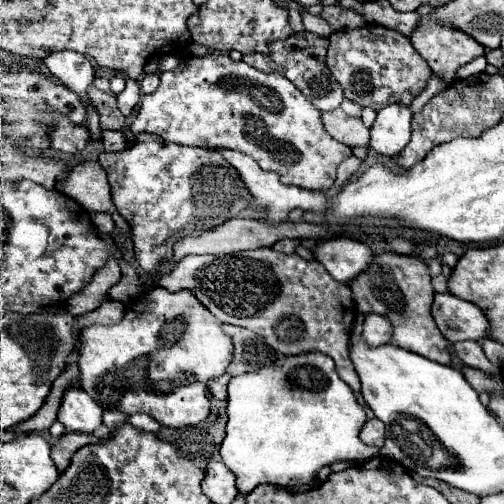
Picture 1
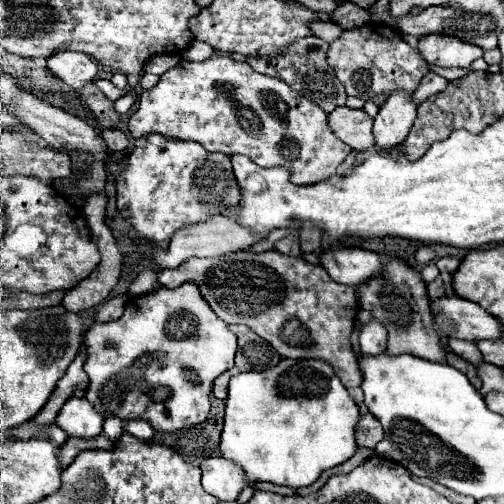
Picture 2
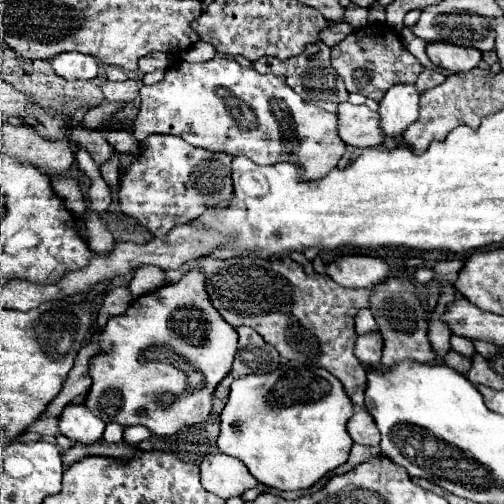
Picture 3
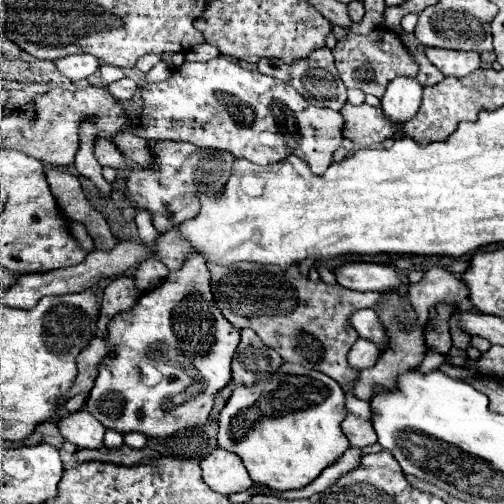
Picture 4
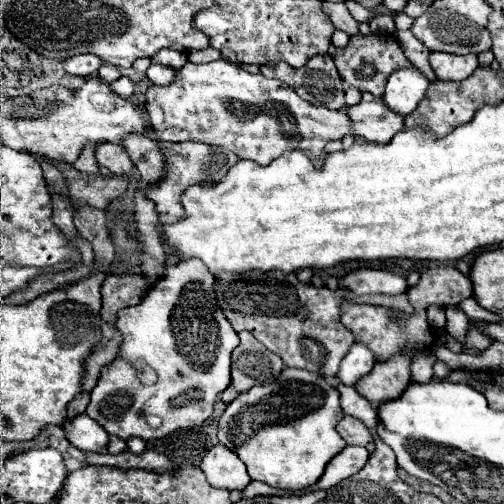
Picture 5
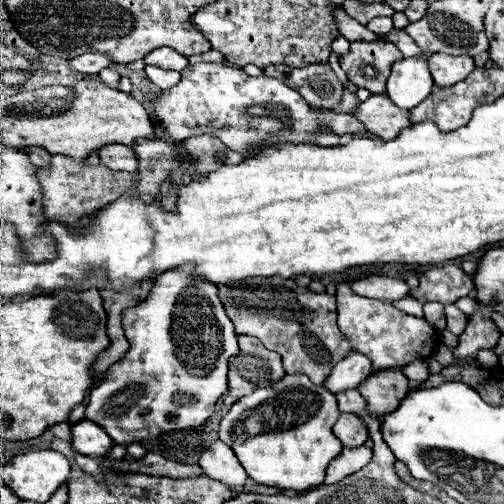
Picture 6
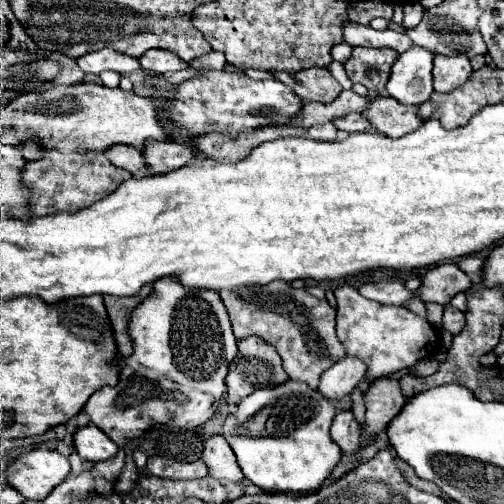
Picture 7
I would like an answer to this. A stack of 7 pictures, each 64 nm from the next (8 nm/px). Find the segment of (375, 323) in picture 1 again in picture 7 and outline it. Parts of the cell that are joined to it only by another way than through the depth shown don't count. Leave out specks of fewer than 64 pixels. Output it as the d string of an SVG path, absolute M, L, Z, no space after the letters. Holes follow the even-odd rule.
M344 356L344 358L338 360L330 370L326 370L318 384L318 392L334 404L344 396L348 396L366 374L364 362L354 360L350 356Z

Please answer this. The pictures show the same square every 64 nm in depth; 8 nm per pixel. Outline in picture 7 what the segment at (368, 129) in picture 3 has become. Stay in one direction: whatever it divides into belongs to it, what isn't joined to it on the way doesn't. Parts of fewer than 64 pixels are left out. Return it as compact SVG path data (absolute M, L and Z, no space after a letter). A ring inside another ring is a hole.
M392 96L374 98L364 110L364 116L378 132L390 138L400 138L424 124L424 120L418 116L418 106L400 104Z

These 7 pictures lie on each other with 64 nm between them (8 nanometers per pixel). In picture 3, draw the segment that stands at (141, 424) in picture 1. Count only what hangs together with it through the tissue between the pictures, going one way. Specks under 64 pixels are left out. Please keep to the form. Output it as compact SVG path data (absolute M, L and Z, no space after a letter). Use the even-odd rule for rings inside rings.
M130 426L124 430L124 442L126 444L132 444L132 446L138 446L140 442L148 440L152 434L150 432L144 432L142 426Z

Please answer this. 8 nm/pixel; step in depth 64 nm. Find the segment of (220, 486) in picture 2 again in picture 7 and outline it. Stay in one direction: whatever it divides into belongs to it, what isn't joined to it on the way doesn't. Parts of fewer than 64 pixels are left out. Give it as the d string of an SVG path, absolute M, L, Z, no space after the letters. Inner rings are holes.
M222 434L210 436L206 440L202 460L206 462L206 466L210 468L210 474L216 480L222 480L222 482L240 482L240 480L244 480L242 470L236 462L236 456L234 456L230 444L224 440Z

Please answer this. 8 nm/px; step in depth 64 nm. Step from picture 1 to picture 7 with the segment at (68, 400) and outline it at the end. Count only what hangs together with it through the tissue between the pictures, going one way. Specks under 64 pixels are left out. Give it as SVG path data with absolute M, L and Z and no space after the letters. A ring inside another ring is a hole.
M94 424L80 428L76 432L74 448L76 448L78 456L88 462L112 460L118 454L118 446L104 432L100 432Z

